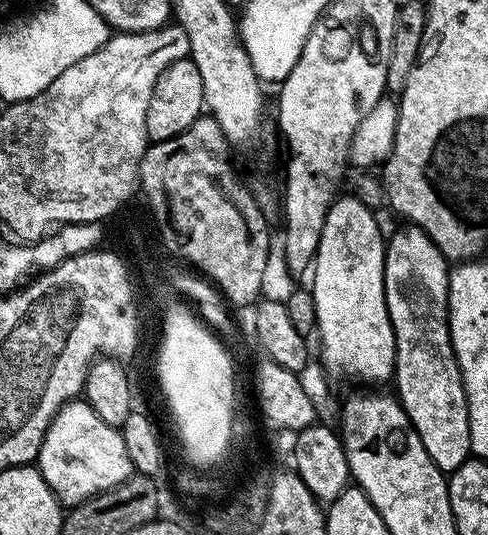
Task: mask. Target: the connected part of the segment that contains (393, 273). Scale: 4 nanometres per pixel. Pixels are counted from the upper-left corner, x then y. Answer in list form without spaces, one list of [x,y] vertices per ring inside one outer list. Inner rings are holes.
[[[403,225],[400,231],[395,231],[386,240],[386,255],[384,257],[384,295],[385,305],[388,306],[389,319],[393,325],[393,333],[396,335],[396,363],[393,376],[394,390],[397,392],[399,403],[405,409],[413,429],[417,429],[417,437],[421,437],[421,445],[425,445],[425,453],[444,473],[455,471],[471,455],[471,442],[469,441],[469,409],[467,398],[463,388],[463,378],[459,372],[459,362],[455,356],[455,350],[451,344],[451,330],[447,324],[447,277],[449,274],[449,260],[443,256],[441,249],[420,227],[414,225]]]

